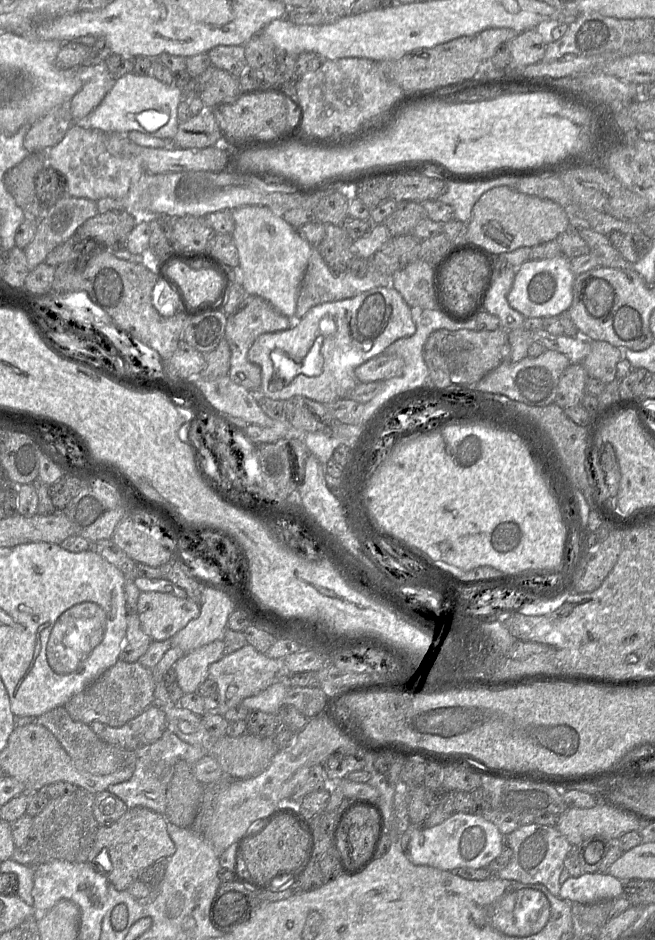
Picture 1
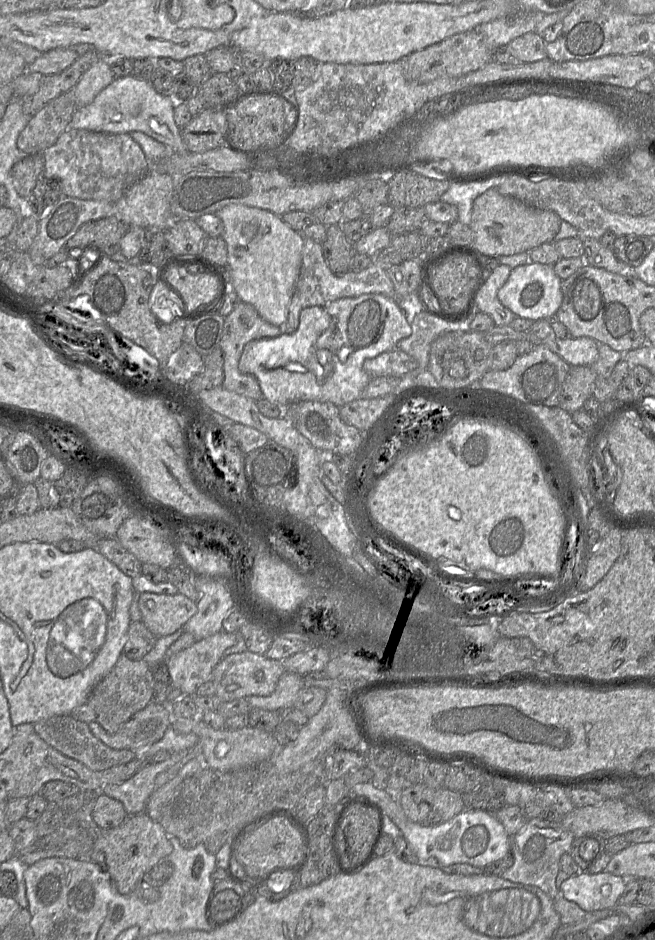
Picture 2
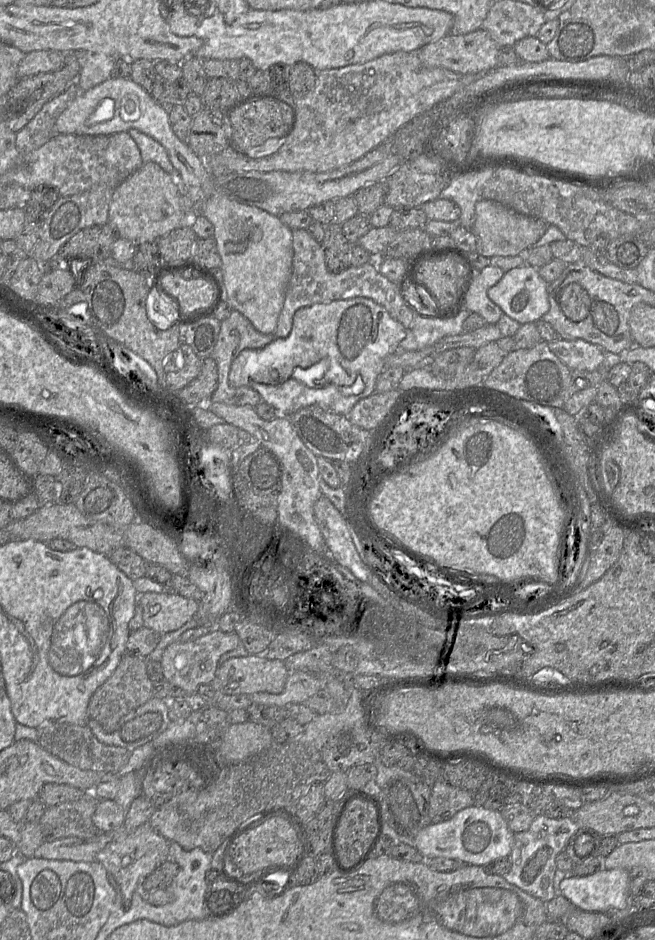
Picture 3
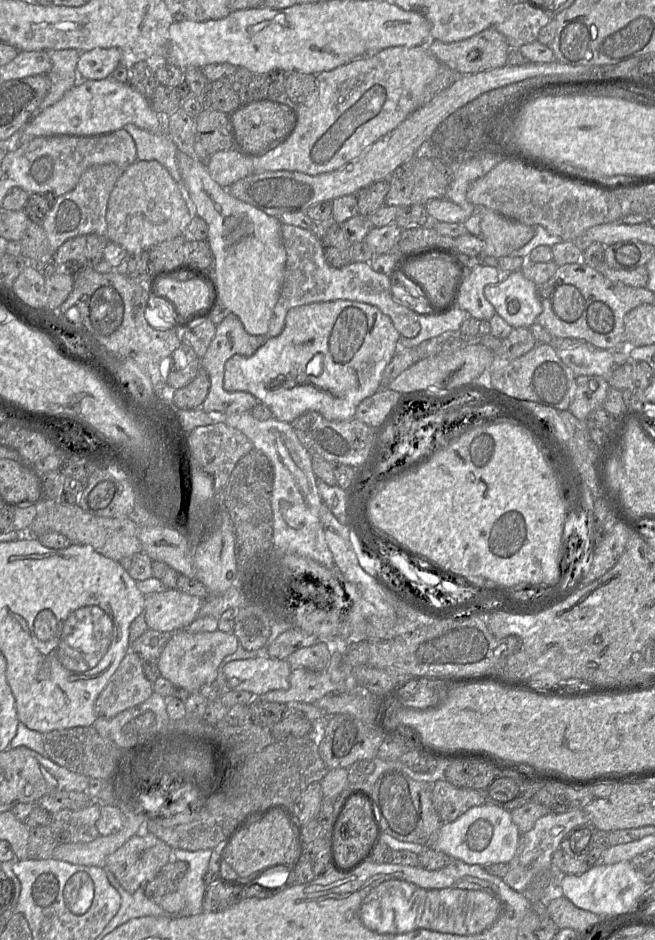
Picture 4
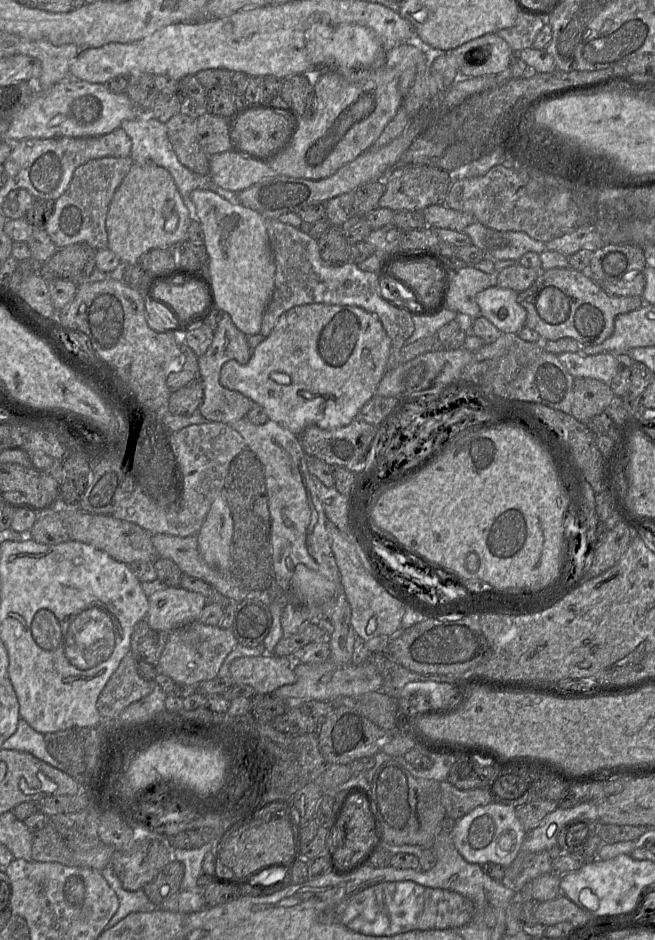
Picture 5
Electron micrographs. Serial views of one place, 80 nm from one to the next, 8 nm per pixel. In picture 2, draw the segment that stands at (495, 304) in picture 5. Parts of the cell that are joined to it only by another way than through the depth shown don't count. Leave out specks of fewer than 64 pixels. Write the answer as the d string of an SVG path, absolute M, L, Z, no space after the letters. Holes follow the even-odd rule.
M532 262L513 268L497 296L502 305L516 316L532 321L555 318L563 300L561 282L554 272L553 265Z

